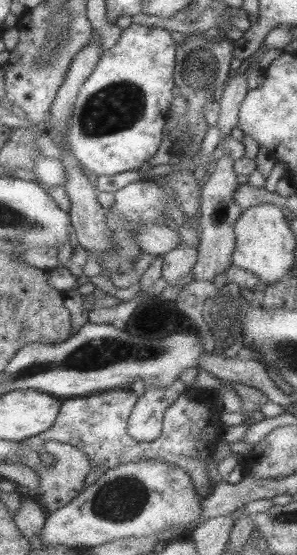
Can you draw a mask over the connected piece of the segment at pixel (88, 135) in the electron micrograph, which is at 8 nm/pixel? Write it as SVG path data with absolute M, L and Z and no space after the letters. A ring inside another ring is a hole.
M131 23L127 28L121 31L117 42L103 51L102 56L99 58L97 65L94 67L93 72L85 79L82 83L81 88L78 90L77 98L73 103L73 108L71 110L71 115L69 117L69 122L66 124L66 128L62 132L58 130L47 129L46 132L51 136L51 139L56 144L61 141L65 146L65 150L74 154L74 157L82 164L82 168L85 169L92 178L99 176L111 177L118 172L125 172L126 170L136 170L140 168L141 165L149 162L150 158L156 153L157 147L161 142L161 137L163 134L163 127L167 119L167 109L169 108L169 102L171 102L171 90L174 86L174 56L175 56L175 43L172 42L171 32L166 29L161 29L160 27L147 27L144 25L139 25L139 23Z

